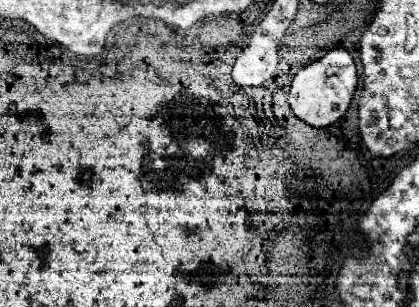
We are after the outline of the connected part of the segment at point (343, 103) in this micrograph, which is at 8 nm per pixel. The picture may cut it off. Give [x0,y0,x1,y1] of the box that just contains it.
[288,46,358,128]

